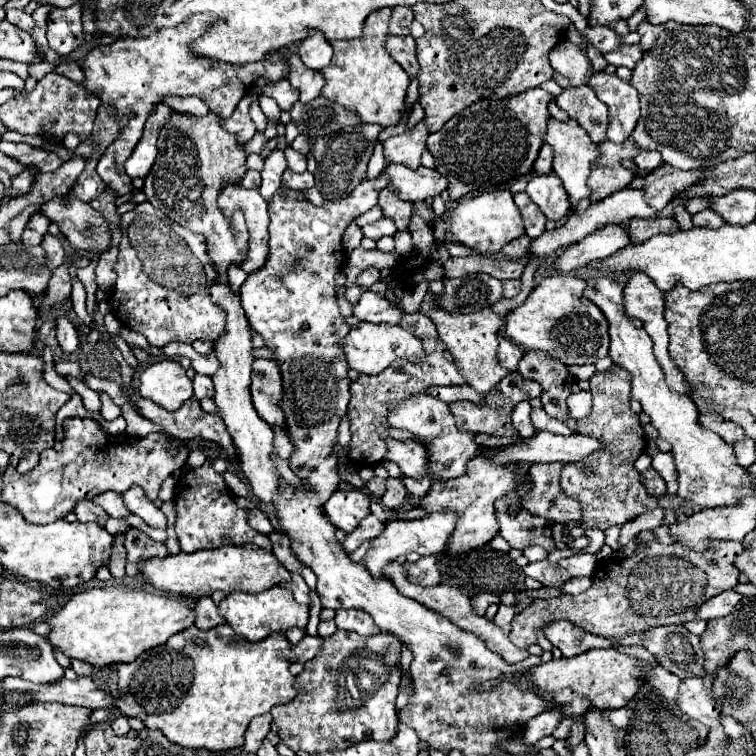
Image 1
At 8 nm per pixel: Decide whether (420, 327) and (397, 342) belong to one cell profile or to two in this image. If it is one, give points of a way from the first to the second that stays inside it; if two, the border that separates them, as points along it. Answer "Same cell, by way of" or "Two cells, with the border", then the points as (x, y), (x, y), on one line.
Two cells, with the border (360, 373), (375, 376), (384, 372), (388, 366), (391, 366), (398, 360), (418, 363), (426, 359), (426, 346), (412, 332), (400, 325)

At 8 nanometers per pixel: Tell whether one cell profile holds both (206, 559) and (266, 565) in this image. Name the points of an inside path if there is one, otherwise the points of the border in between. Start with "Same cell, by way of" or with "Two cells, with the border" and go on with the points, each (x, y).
Same cell, by way of (236, 564)

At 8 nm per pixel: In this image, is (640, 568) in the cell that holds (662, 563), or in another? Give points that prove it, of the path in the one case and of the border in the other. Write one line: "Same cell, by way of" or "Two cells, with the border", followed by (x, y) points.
Same cell, by way of (651, 570)

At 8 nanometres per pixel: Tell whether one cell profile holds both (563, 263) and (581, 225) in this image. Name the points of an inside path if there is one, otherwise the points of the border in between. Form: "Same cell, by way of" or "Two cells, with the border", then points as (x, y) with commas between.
Two cells, with the border (556, 255), (565, 247), (580, 242), (588, 234), (592, 234), (592, 232), (604, 226), (620, 225)

